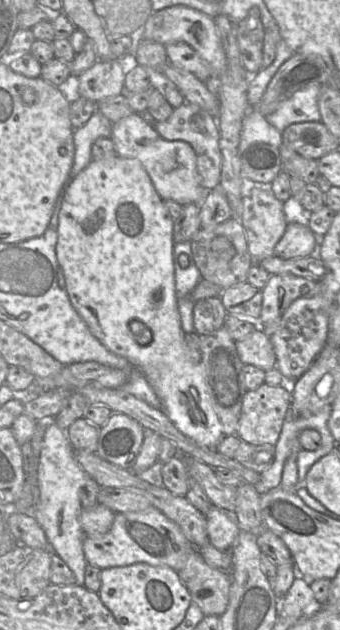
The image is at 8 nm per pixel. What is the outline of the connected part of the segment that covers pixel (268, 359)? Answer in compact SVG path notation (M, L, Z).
M259 329L236 341L236 349L243 364L257 366L265 372L277 366L277 358L271 339Z

